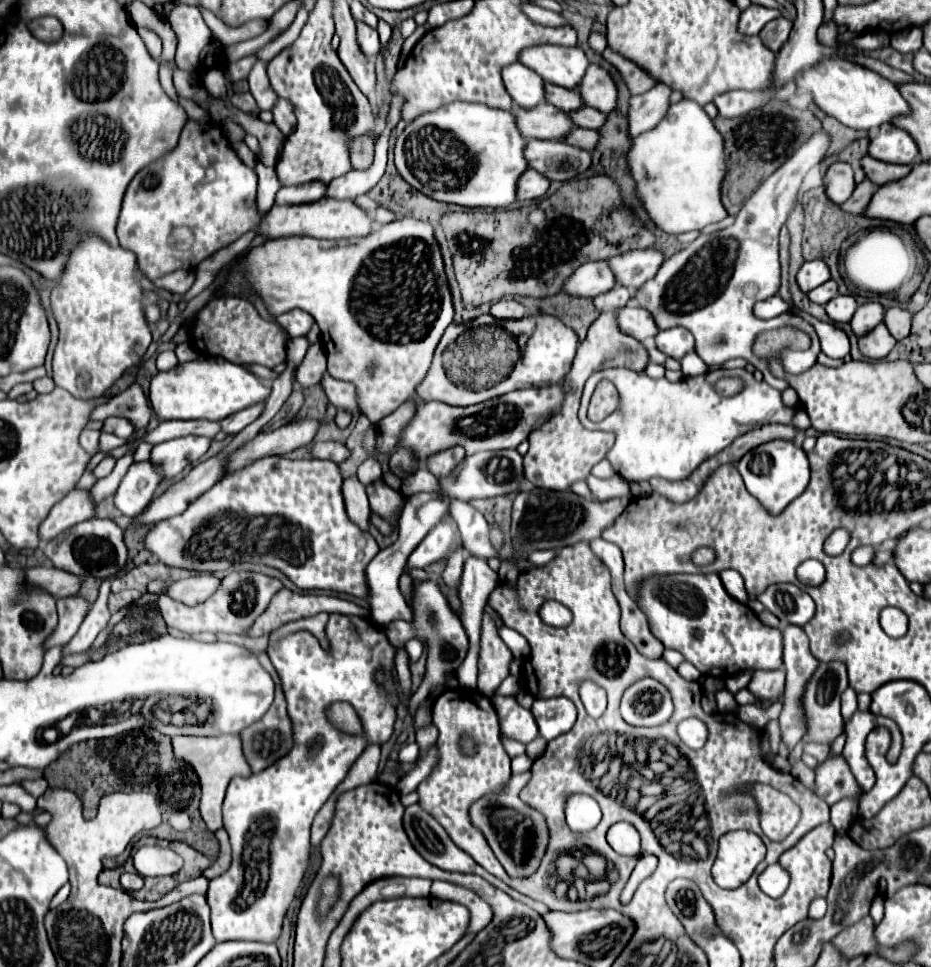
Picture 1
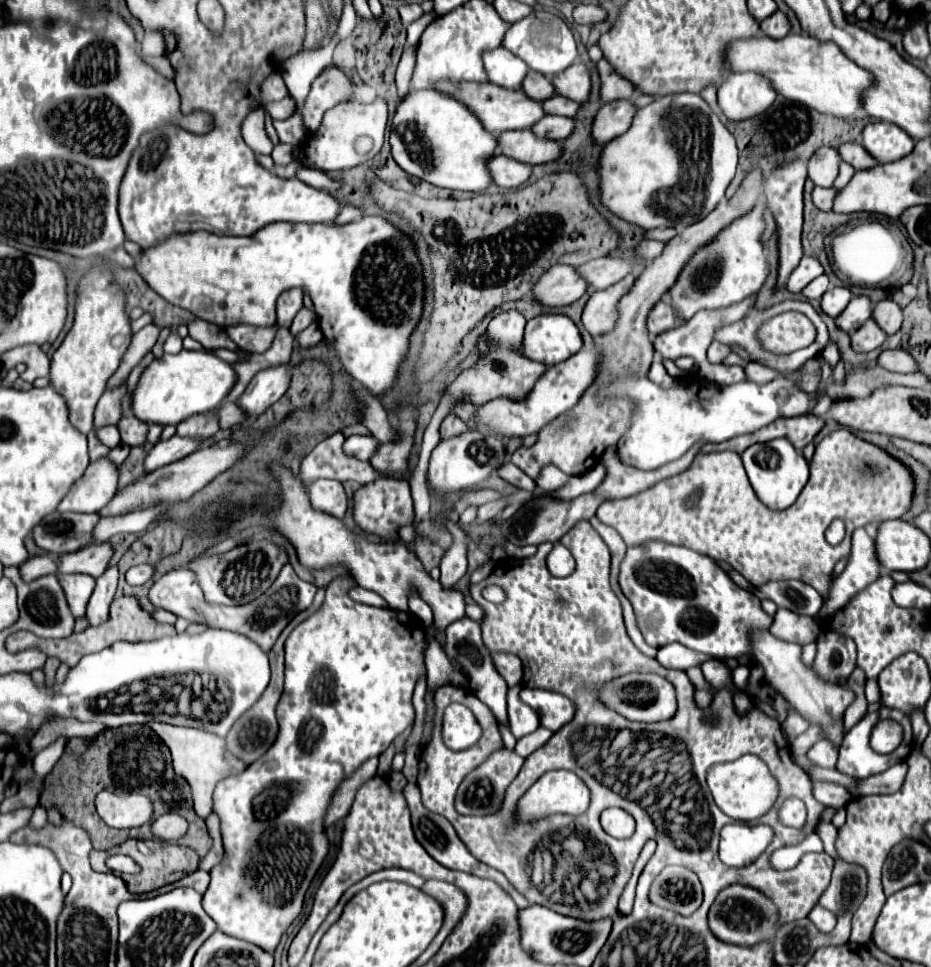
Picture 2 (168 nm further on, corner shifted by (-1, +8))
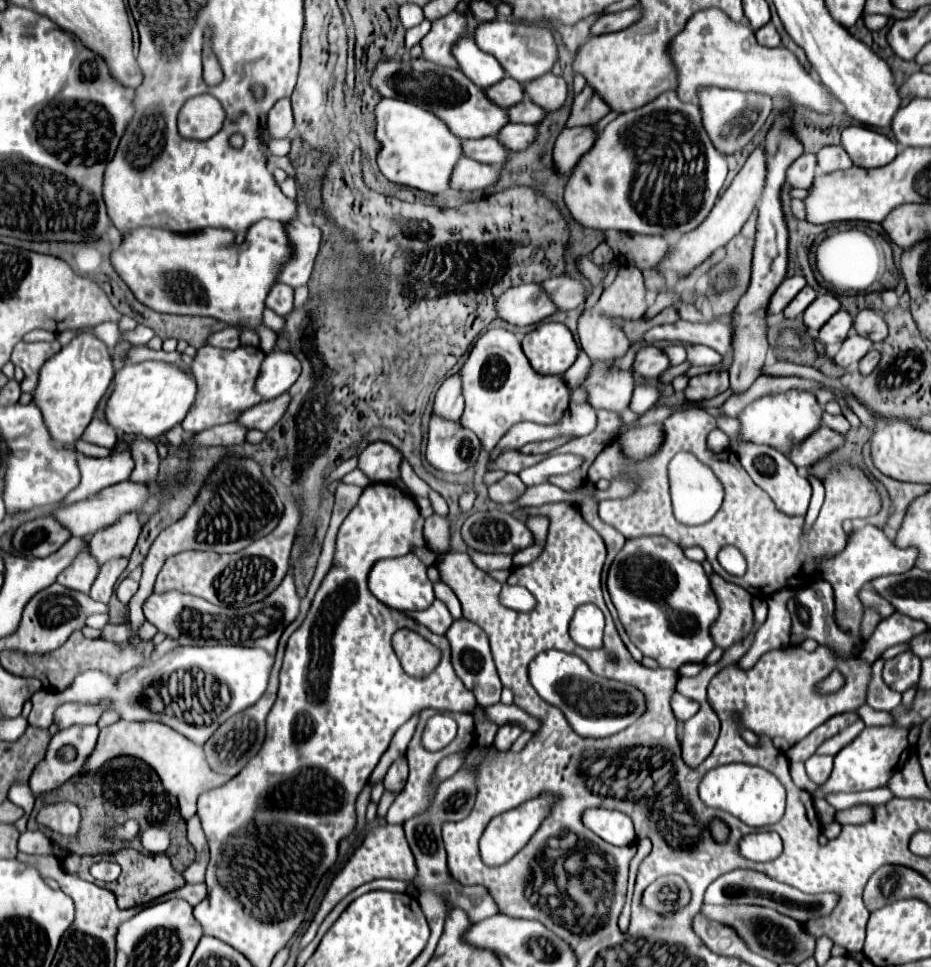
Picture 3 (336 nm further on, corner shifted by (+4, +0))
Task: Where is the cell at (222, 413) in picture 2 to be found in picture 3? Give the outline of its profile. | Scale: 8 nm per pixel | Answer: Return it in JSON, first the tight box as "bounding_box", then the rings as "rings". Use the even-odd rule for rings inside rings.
{"bounding_box":[238,392,288,432],"rings":[[[284,392],[284,396],[278,396],[276,400],[264,400],[256,406],[252,406],[250,410],[246,410],[238,422],[244,424],[246,428],[256,428],[262,432],[268,432],[268,428],[272,428],[272,424],[276,424],[276,420],[280,420],[280,416],[284,416],[284,408],[288,406],[288,392]]]}

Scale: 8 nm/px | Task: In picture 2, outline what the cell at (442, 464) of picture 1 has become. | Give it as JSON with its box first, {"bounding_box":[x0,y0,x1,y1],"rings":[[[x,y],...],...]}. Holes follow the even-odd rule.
{"bounding_box":[441,416,467,440],"rings":[[[447,416],[441,424],[441,440],[445,438],[453,438],[453,436],[461,436],[463,432],[467,432],[467,424],[455,416]]]}

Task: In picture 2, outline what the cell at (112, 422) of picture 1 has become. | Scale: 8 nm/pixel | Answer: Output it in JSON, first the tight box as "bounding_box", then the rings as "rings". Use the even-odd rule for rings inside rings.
{"bounding_box":[117,416,147,446],"rings":[[[123,416],[117,424],[121,442],[127,446],[141,446],[145,444],[145,434],[147,434],[147,424],[143,420],[137,420],[135,416]]]}

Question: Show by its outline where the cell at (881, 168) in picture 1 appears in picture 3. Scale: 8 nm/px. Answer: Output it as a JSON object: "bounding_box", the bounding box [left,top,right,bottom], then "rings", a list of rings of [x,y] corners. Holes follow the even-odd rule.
{"bounding_box":[816,146,852,174],"rings":[[[842,146],[822,148],[816,154],[816,158],[818,158],[818,172],[824,172],[824,174],[844,170],[844,168],[852,168],[852,160],[848,158],[848,154]]]}

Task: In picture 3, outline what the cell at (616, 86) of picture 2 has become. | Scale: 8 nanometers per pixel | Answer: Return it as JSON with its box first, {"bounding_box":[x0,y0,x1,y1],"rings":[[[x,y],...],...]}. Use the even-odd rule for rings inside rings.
{"bounding_box":[566,86,610,128],"rings":[[[588,86],[574,98],[572,102],[572,110],[568,116],[568,124],[566,128],[572,126],[590,126],[594,122],[598,122],[602,116],[606,116],[610,112],[610,108],[606,106],[606,102],[602,98],[598,98]]]}

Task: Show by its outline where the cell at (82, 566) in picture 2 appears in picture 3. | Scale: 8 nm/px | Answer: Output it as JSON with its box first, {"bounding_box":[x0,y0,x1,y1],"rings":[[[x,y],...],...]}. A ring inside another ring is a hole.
{"bounding_box":[90,512,142,564],"rings":[[[128,512],[128,516],[120,520],[120,524],[104,528],[90,538],[90,552],[100,564],[116,556],[130,556],[140,532],[142,522],[138,518],[138,512]]]}

